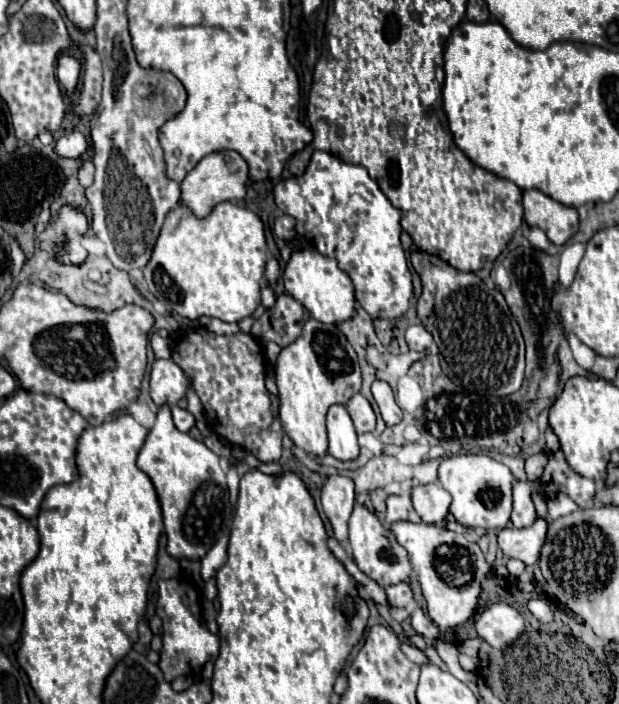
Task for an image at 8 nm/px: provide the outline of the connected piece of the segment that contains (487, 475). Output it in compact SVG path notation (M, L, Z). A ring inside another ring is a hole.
M459 454L443 458L439 464L439 482L453 496L451 514L467 528L505 528L511 514L511 488L515 476L511 470L487 454Z

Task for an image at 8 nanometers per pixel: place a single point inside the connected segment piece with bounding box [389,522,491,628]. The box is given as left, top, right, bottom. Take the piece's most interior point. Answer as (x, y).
(451, 568)

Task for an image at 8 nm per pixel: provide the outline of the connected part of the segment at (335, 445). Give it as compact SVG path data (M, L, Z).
M333 404L327 412L329 454L339 460L353 460L359 454L357 434L347 410L341 404Z

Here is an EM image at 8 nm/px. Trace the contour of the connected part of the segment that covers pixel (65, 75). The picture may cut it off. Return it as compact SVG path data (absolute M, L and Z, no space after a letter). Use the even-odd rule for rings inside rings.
M63 54L59 58L59 64L57 64L57 78L61 82L61 86L65 90L73 90L75 84L77 84L77 78L79 78L79 72L81 72L81 66L79 62L73 58L73 56L67 56Z

